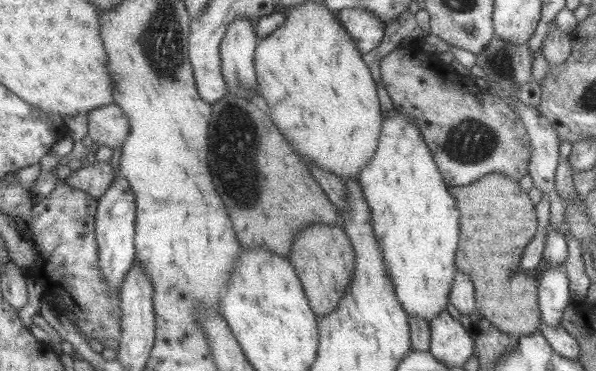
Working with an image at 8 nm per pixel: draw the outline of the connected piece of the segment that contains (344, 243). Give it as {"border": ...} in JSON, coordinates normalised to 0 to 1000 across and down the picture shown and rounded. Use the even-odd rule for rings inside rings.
{"border":[[[525,604],[505,615],[488,652],[483,701],[493,720],[529,854],[535,860],[559,841],[572,811],[572,798],[579,792],[582,765],[592,749],[592,706],[596,706],[592,660],[579,633],[576,612]]]}

